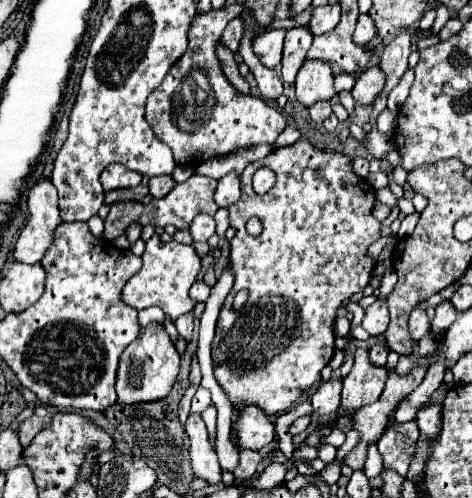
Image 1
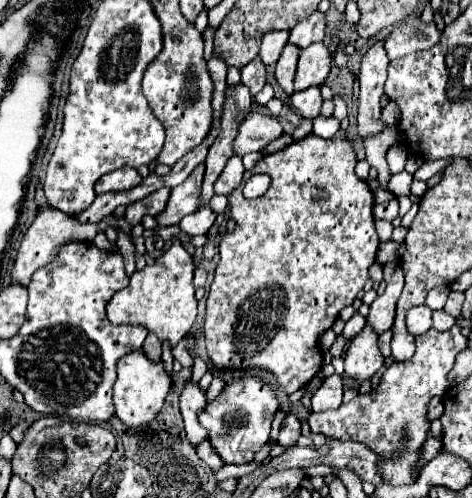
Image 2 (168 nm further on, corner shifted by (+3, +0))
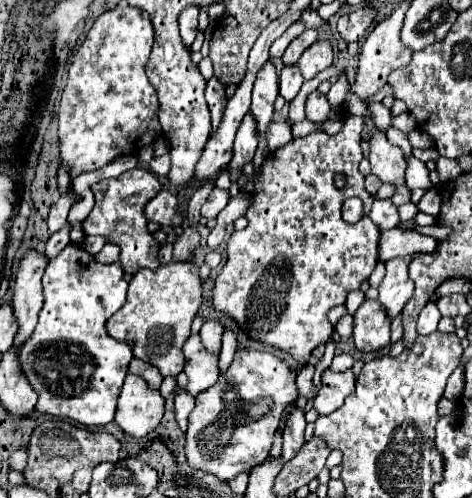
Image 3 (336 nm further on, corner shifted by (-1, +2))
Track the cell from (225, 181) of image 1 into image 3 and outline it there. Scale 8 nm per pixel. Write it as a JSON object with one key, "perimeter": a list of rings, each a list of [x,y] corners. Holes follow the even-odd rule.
{"perimeter":[[[247,114],[243,118],[239,130],[237,130],[237,136],[235,136],[235,154],[233,154],[233,160],[227,166],[227,170],[235,174],[245,164],[249,164],[253,154],[255,154],[255,146],[257,146],[257,124],[255,124],[255,118],[251,114]]]}

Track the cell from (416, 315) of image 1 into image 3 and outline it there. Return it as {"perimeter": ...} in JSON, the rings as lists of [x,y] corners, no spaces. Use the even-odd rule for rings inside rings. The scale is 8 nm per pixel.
{"perimeter":[[[429,302],[421,314],[419,314],[419,320],[417,320],[417,332],[419,334],[431,334],[437,330],[437,324],[441,320],[441,314],[437,310],[437,306],[433,302]]]}

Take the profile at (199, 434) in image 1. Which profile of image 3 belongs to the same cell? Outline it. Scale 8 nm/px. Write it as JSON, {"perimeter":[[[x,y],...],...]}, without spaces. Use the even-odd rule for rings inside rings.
{"perimeter":[[[191,334],[183,346],[183,354],[187,360],[185,374],[189,376],[187,392],[197,396],[201,390],[211,388],[219,378],[219,356],[205,350],[199,334]]]}

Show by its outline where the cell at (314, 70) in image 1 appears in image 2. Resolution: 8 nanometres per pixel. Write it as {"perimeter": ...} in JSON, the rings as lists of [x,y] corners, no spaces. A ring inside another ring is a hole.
{"perimeter":[[[315,42],[301,50],[297,74],[295,74],[295,92],[307,90],[311,86],[323,86],[331,70],[331,54],[323,42]]]}

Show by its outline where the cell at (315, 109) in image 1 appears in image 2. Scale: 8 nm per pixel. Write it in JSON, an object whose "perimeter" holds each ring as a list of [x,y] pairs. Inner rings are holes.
{"perimeter":[[[307,88],[307,92],[295,92],[291,96],[291,102],[293,106],[299,110],[299,114],[303,118],[317,118],[319,116],[319,110],[321,110],[321,92],[319,88]]]}

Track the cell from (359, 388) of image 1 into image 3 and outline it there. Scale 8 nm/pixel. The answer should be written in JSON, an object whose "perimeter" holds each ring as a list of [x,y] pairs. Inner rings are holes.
{"perimeter":[[[365,300],[355,312],[353,340],[357,350],[373,352],[389,344],[391,318],[379,300]]]}

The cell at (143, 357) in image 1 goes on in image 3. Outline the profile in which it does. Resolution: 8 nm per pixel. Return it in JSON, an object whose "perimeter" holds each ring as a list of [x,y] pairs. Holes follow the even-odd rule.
{"perimeter":[[[127,376],[119,396],[115,424],[125,434],[143,438],[159,426],[163,418],[163,406],[165,400],[161,398],[159,390],[147,390],[143,378]]]}

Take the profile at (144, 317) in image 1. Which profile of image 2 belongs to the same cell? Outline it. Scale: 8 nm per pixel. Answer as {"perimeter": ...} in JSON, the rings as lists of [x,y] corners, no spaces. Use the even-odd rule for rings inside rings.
{"perimeter":[[[149,332],[149,336],[145,338],[145,344],[143,344],[143,350],[147,350],[147,354],[153,356],[153,360],[161,358],[161,340],[157,338],[155,332]]]}

